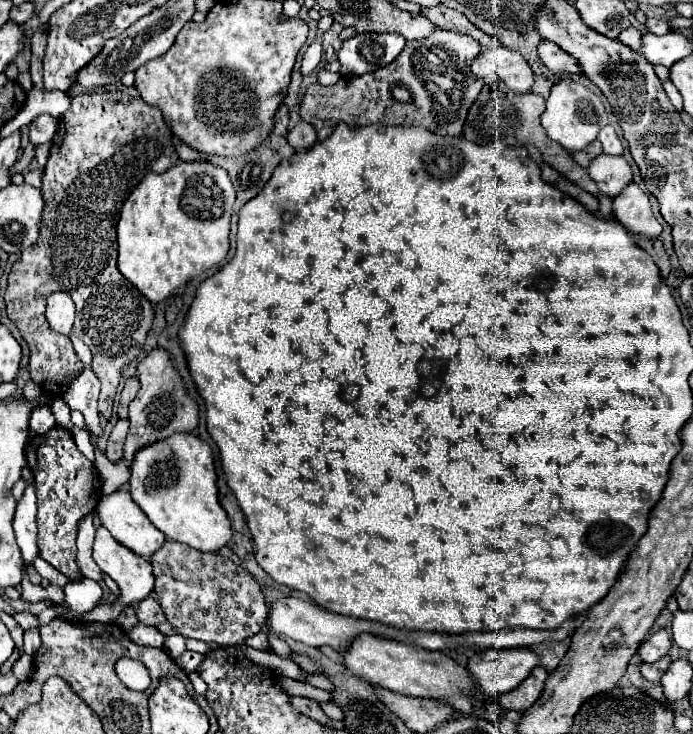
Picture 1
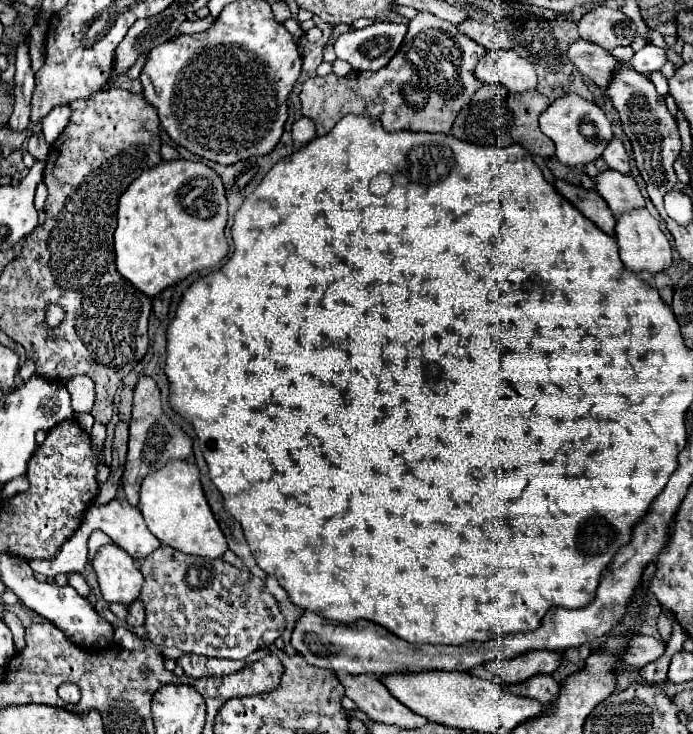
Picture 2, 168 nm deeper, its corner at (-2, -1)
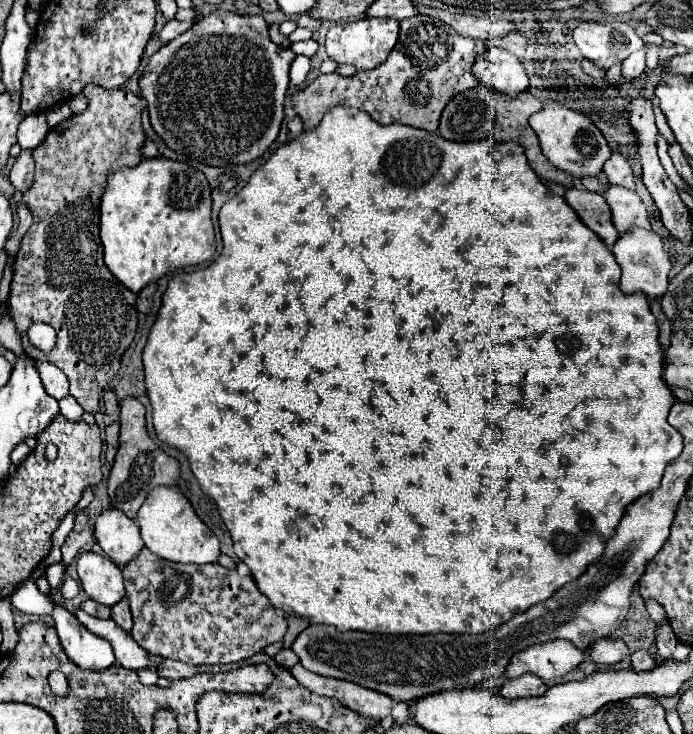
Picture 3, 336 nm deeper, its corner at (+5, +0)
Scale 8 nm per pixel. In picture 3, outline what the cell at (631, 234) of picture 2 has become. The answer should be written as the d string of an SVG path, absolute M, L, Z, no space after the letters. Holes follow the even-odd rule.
M631 229L627 237L619 237L613 245L613 255L621 267L621 283L619 289L623 293L645 293L649 301L661 299L667 293L667 275L671 269L669 255L663 249L661 237L657 233L647 233L647 229Z

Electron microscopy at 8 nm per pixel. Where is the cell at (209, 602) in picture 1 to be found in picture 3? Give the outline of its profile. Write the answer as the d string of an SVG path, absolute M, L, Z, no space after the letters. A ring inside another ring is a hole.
M143 549L139 551L139 555L129 561L125 567L123 567L123 583L125 583L125 591L127 591L127 599L129 599L129 605L131 605L131 613L133 613L133 629L131 629L131 637L135 639L135 643L143 649L147 649L149 653L157 653L165 659L175 659L175 661L183 661L183 663L189 663L189 665L205 665L205 663L217 663L217 665L223 665L223 663L233 663L233 661L243 661L259 651L263 651L267 645L275 643L275 641L281 641L285 631L287 631L287 623L285 623L285 617L267 601L267 597L263 595L257 589L257 585L254 579L249 576L249 583L243 582L243 579L237 575L237 571L231 571L231 569L225 569L221 567L219 563L211 563L211 565L175 565L171 561L159 561L149 549Z

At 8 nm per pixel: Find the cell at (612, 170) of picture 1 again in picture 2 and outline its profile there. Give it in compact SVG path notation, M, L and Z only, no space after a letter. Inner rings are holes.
M608 168L596 176L596 190L606 200L614 216L644 206L640 188L630 174L622 174L618 170Z

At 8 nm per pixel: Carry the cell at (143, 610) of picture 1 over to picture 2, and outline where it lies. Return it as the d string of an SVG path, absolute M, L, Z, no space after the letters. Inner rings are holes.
M134 600L132 604L130 604L130 614L128 614L128 618L126 618L126 622L130 624L130 626L144 626L144 622L146 622L146 612L144 612L144 602L140 602L140 600Z

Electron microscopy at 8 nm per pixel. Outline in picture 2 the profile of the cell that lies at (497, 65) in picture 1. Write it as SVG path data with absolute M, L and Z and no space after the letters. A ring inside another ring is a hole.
M490 50L480 58L474 74L482 82L506 86L516 94L536 88L534 66L514 50Z

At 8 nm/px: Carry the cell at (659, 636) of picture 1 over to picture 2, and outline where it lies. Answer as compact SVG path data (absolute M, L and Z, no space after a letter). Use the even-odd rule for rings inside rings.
M634 636L628 650L624 652L622 660L630 666L642 668L664 654L664 644L652 636Z

